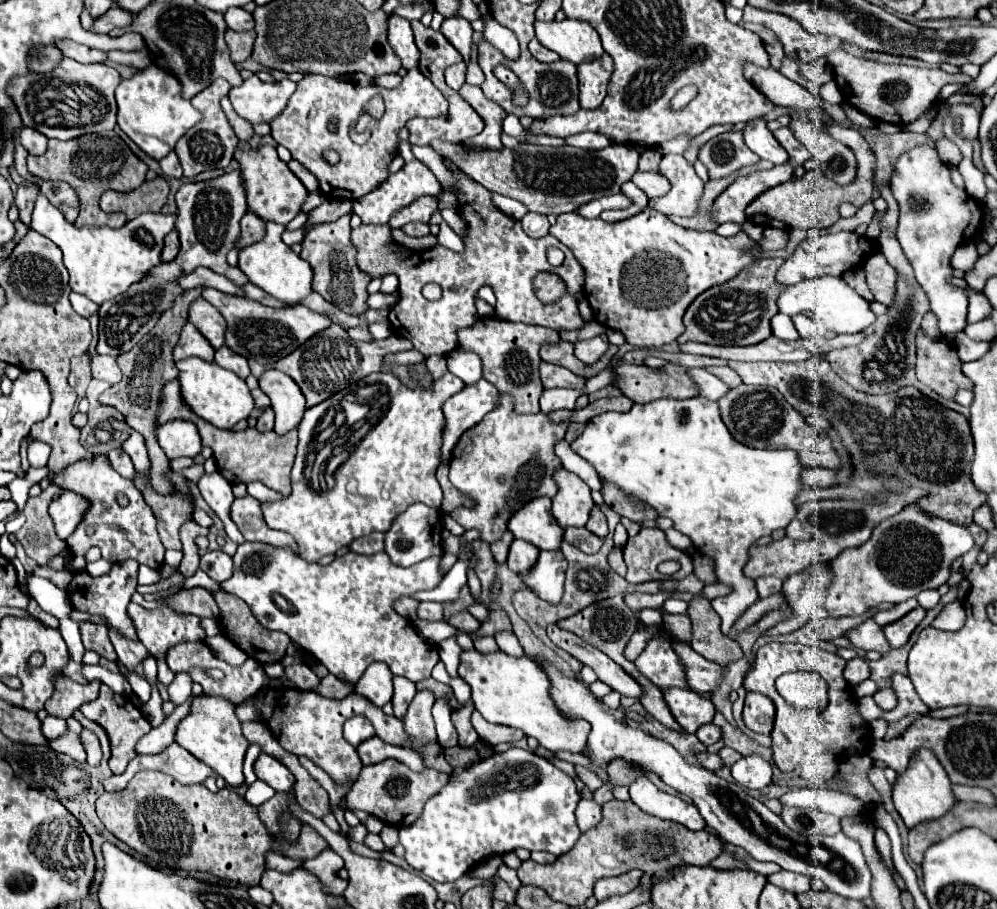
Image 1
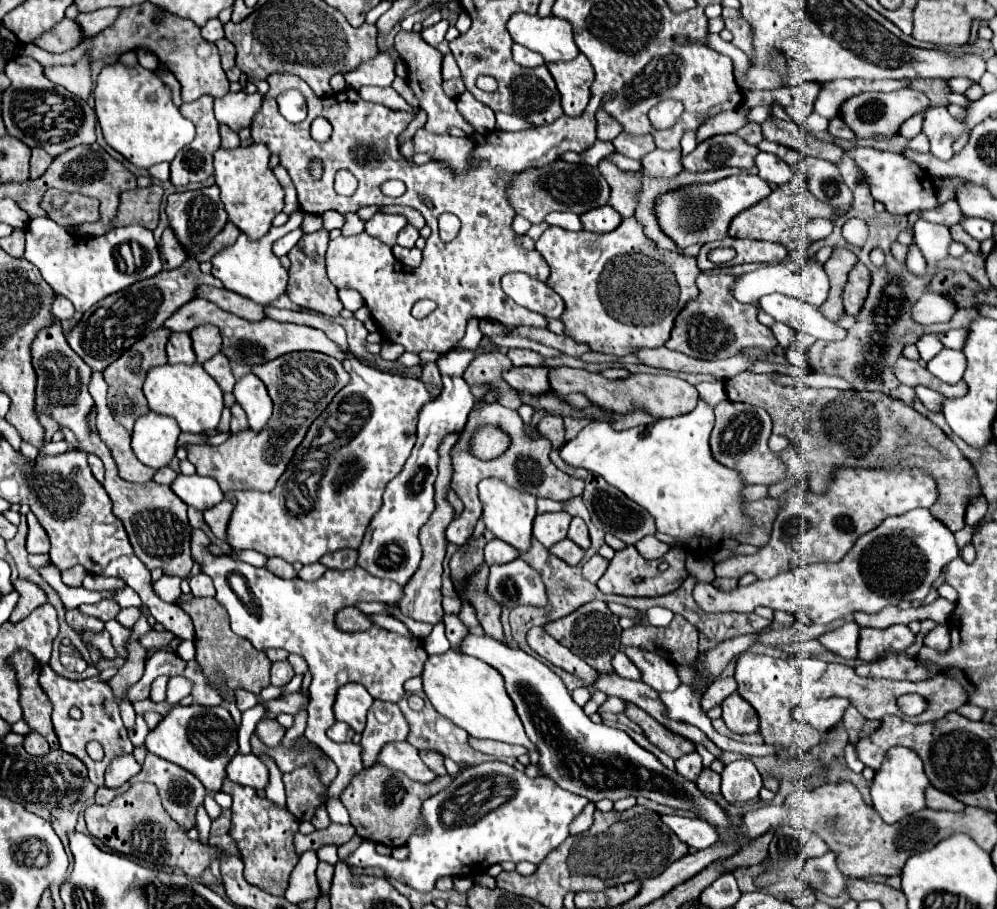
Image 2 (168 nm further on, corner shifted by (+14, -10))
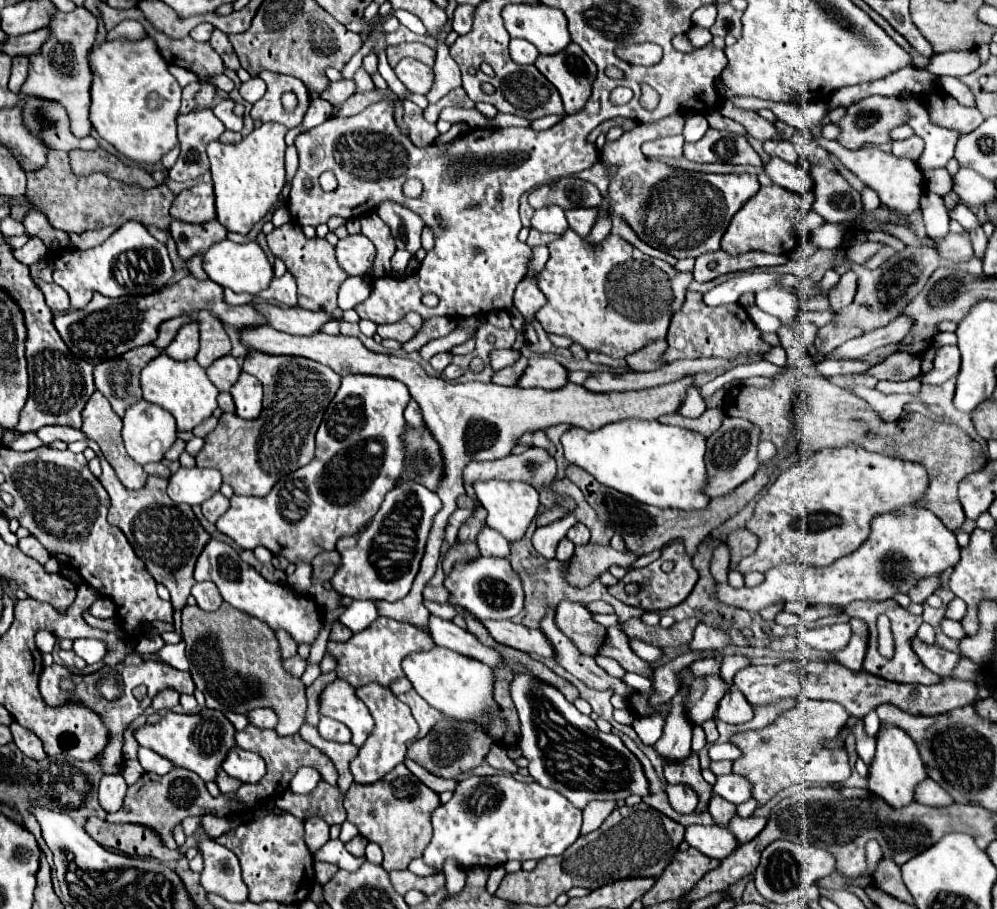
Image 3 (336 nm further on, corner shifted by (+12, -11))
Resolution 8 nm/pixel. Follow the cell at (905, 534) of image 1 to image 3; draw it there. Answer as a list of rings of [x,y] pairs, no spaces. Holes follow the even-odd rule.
[[[904,507],[902,511],[892,511],[886,515],[878,515],[872,521],[872,533],[870,537],[850,555],[834,561],[828,567],[808,567],[808,565],[780,565],[774,567],[766,573],[766,579],[756,585],[756,587],[740,587],[734,589],[728,583],[718,583],[714,589],[714,599],[720,603],[740,607],[746,611],[760,611],[768,605],[774,603],[788,603],[788,601],[802,601],[806,605],[824,605],[824,607],[834,607],[840,613],[844,607],[852,601],[886,601],[892,599],[896,593],[908,593],[918,579],[930,577],[930,575],[940,575],[944,569],[954,567],[960,561],[960,547],[956,541],[956,535],[946,529],[946,525],[928,509],[918,509],[914,507]]]

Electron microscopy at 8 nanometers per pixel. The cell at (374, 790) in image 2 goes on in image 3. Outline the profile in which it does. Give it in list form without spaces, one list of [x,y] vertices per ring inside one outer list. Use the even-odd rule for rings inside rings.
[[[404,763],[394,767],[394,771],[386,773],[378,783],[360,785],[352,783],[348,793],[344,795],[344,809],[348,813],[348,821],[352,821],[360,835],[368,841],[374,841],[382,847],[384,861],[382,867],[386,871],[406,869],[410,859],[422,857],[422,851],[430,843],[432,823],[430,815],[440,805],[438,793],[420,783]]]

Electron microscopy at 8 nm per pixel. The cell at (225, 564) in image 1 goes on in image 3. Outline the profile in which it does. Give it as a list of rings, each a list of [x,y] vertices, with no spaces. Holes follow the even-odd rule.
[[[202,581],[202,583],[196,583],[192,587],[192,595],[198,603],[198,607],[202,607],[204,611],[214,611],[220,607],[222,603],[222,595],[218,591],[218,587],[210,581]]]

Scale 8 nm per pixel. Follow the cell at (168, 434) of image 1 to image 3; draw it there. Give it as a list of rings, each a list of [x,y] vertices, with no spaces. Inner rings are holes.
[[[138,401],[132,407],[128,407],[126,415],[124,415],[124,429],[122,429],[122,437],[124,437],[124,445],[128,455],[138,463],[138,465],[146,465],[146,463],[156,463],[164,459],[164,453],[172,447],[172,443],[176,441],[176,423],[174,417],[152,403],[146,401]]]

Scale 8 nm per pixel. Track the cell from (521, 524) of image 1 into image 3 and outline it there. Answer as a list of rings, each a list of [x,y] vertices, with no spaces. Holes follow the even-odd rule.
[[[498,479],[476,481],[474,491],[476,491],[482,507],[488,513],[486,525],[496,529],[498,533],[502,533],[510,543],[522,539],[522,535],[526,533],[526,529],[532,523],[532,519],[536,515],[536,509],[540,505],[538,491],[530,485],[526,485],[526,483],[520,483],[520,481],[498,481]]]

